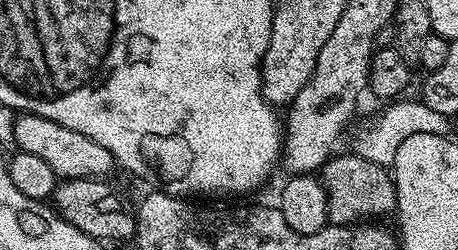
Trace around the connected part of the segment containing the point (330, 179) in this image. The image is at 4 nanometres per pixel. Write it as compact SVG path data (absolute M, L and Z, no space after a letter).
M337 153L322 167L322 185L328 197L328 220L333 226L355 226L369 220L384 220L396 209L396 179L389 167L374 164L358 153Z

